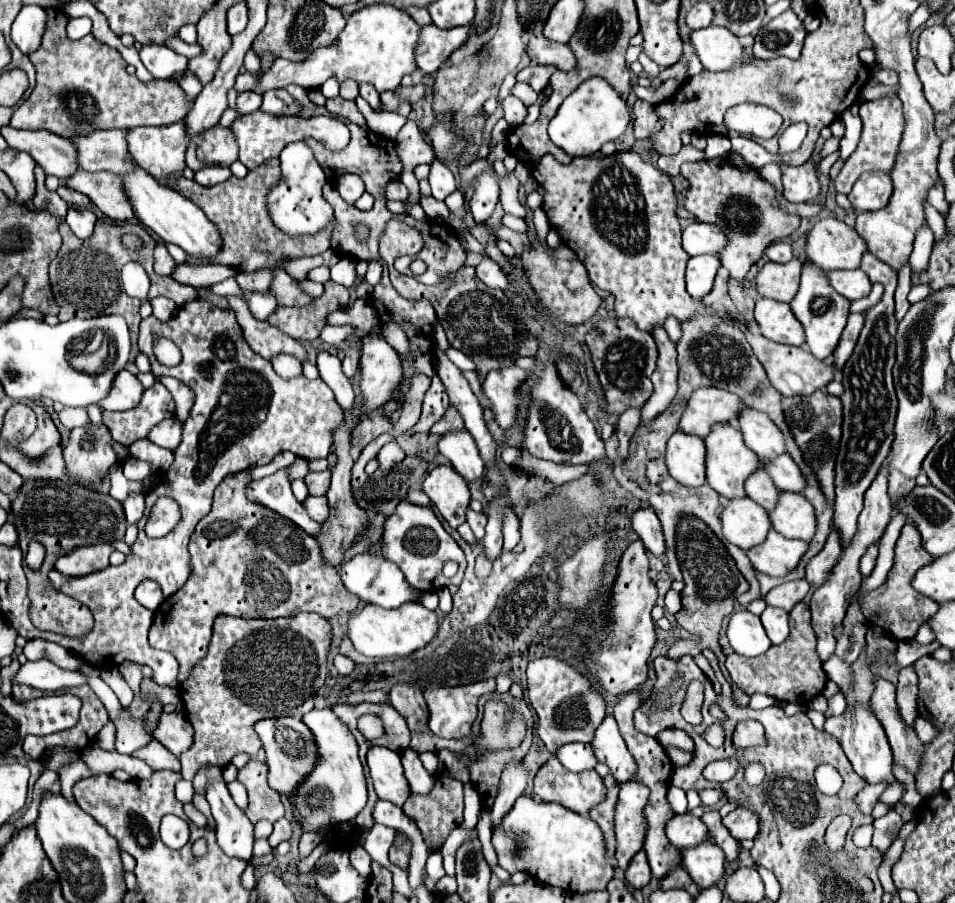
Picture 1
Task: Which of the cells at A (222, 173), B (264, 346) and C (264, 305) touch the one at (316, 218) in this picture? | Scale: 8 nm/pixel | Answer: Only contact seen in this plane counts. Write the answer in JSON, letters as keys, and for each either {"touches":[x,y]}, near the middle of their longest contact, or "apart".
{"A":"apart","B":"apart","C":"apart"}

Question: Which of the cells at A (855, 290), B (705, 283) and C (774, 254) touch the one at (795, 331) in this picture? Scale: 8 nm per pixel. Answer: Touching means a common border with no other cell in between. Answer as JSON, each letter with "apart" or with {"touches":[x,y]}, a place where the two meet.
{"A":"apart","B":"apart","C":"apart"}

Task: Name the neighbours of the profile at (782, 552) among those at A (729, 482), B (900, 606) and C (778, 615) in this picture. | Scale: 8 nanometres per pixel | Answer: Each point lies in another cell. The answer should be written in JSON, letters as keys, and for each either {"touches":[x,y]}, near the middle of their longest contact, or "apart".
{"A":"apart","B":"apart","C":"apart"}

